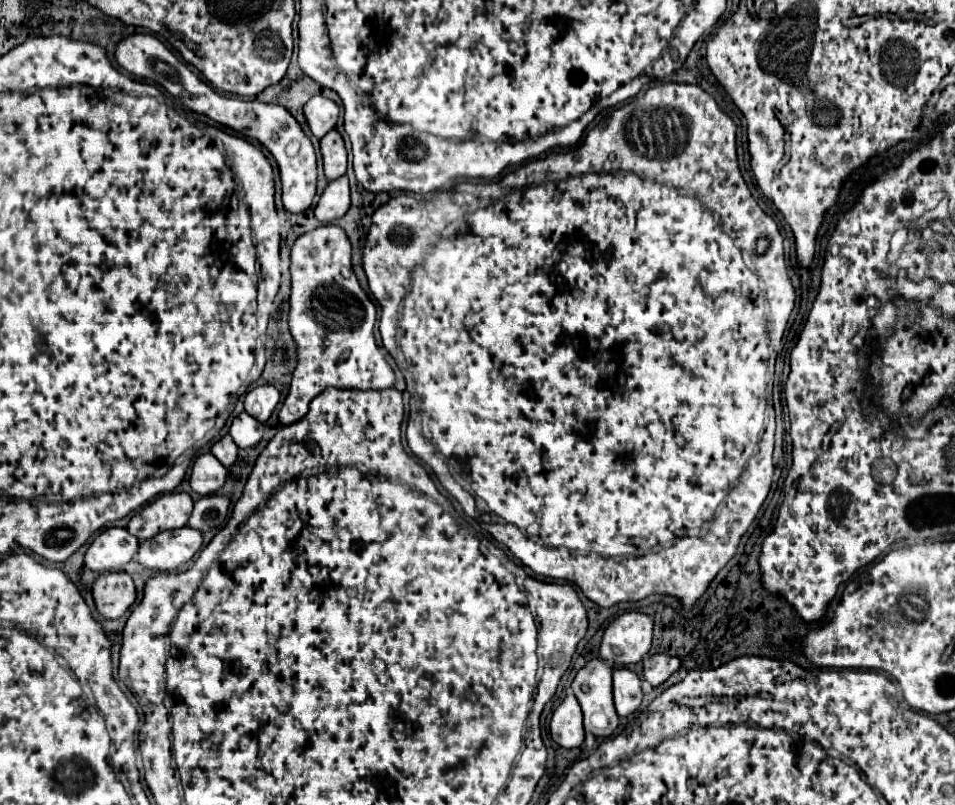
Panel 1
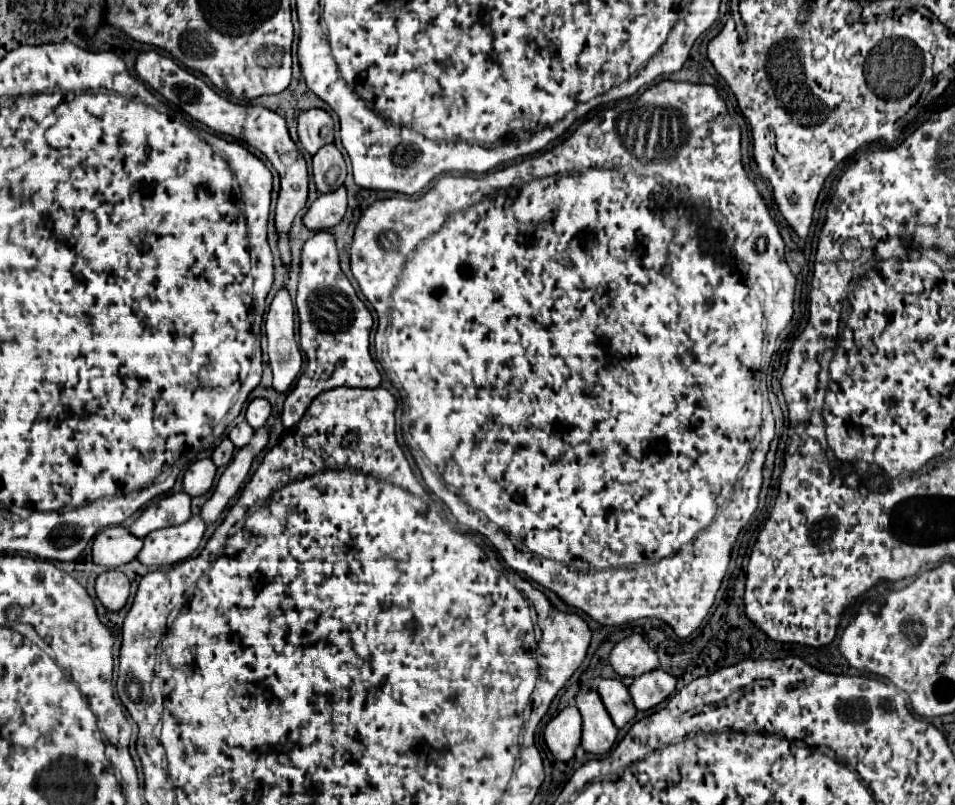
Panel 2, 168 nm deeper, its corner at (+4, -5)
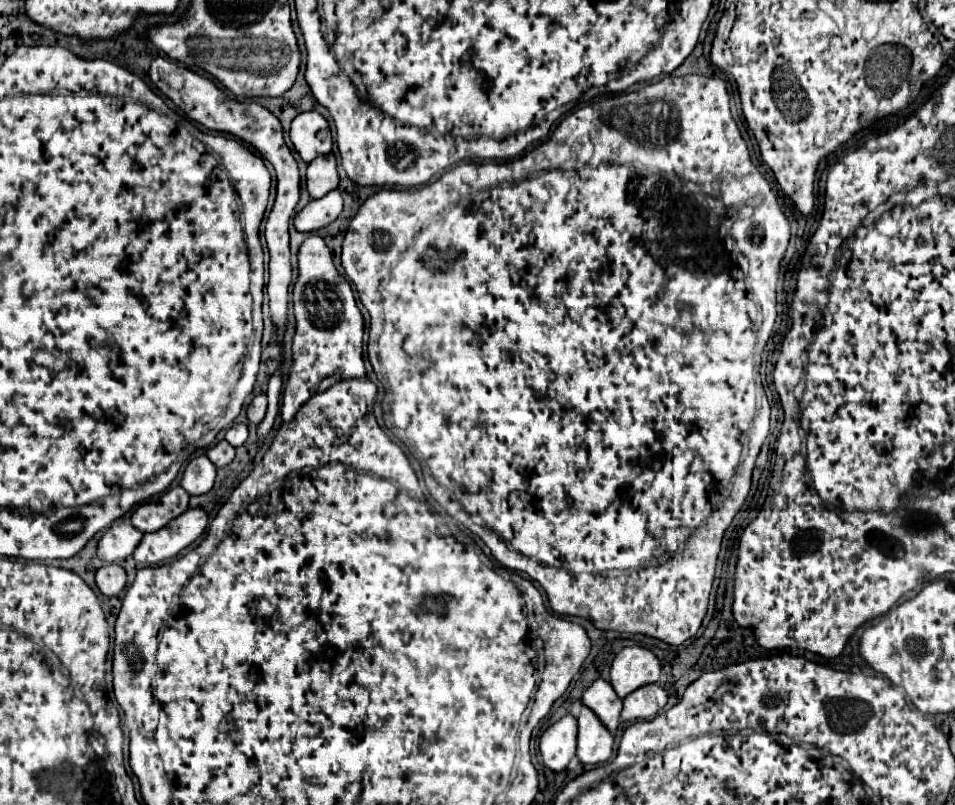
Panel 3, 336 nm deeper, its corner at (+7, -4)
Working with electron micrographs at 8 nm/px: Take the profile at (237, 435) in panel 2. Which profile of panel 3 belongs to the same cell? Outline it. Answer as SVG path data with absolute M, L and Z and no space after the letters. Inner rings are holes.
M232 425L232 427L226 431L226 441L228 441L232 447L240 447L246 439L248 439L248 427L246 427L246 425Z

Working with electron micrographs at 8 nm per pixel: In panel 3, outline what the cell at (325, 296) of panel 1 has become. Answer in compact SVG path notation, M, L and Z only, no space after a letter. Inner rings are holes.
M308 237L298 253L298 281L292 291L296 335L292 343L294 365L282 393L280 415L284 423L290 423L298 409L316 393L326 391L334 383L346 379L366 379L366 367L362 359L364 317L356 305L350 283L336 271L332 253L322 237Z

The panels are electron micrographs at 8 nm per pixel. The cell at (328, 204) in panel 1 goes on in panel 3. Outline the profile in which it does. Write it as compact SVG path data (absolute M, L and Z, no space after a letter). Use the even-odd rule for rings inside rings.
M334 189L322 199L312 199L294 217L294 227L298 231L316 231L330 225L340 213L342 213L342 195L338 189Z

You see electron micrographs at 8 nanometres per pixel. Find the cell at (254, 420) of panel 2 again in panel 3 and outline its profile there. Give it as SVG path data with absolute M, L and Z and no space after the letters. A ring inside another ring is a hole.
M256 395L252 399L252 403L248 405L248 419L250 419L250 423L258 425L264 419L264 413L266 413L266 397L264 395Z

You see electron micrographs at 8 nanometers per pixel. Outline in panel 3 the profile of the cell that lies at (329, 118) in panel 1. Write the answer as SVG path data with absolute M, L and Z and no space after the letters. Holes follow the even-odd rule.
M306 111L294 117L290 139L300 157L310 163L314 157L332 151L332 135L328 121L318 111Z

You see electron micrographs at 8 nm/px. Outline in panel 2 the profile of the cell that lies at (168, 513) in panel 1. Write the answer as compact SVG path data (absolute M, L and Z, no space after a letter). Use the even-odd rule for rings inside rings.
M187 492L167 494L159 502L147 506L129 526L131 534L145 538L149 532L183 524L191 518L191 496Z

